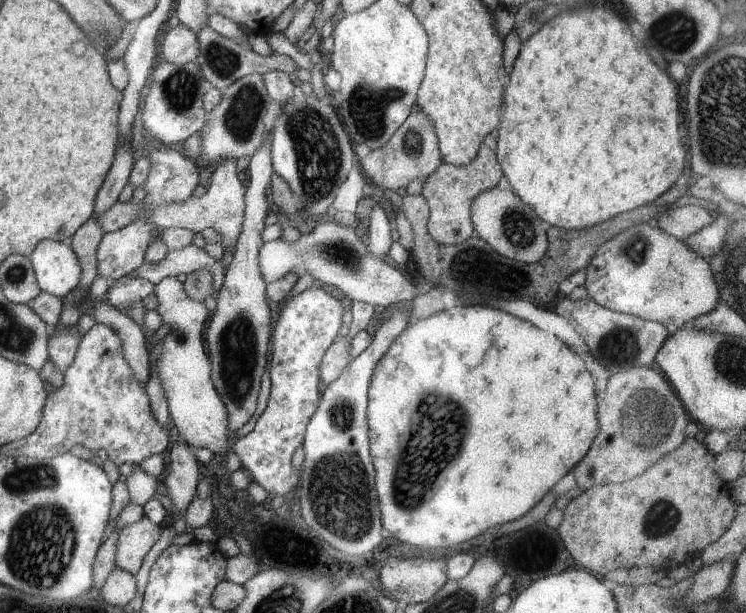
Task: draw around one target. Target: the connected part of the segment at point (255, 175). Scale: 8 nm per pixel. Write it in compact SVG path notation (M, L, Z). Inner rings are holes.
M271 131L263 137L261 146L250 156L249 164L245 169L248 174L249 185L244 192L244 216L241 232L234 243L234 252L224 274L223 283L216 298L216 308L209 316L209 324L205 330L205 344L210 362L210 379L227 411L229 433L235 433L251 418L255 410L255 403L259 392L261 374L268 366L268 342L271 332L269 308L267 307L266 282L261 278L258 266L258 250L262 245L261 231L265 217L269 216L265 190L270 183L269 176L273 173L271 166Z

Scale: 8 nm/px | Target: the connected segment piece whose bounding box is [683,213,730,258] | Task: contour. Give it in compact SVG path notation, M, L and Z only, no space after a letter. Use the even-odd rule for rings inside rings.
M724 213L713 219L707 226L703 226L701 230L697 230L693 234L689 234L684 238L685 246L703 258L711 258L713 254L717 254L725 242L725 234L729 230L730 219Z

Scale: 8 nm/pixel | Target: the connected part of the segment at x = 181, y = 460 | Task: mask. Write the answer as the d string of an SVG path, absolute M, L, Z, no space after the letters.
M183 440L175 442L168 453L169 473L164 484L171 506L167 514L175 520L181 517L181 512L185 512L193 496L196 496L195 486L201 473L199 464L193 456L193 449L187 445L187 442Z

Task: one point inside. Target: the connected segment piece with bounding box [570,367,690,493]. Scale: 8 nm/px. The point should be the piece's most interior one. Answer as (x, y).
(640, 418)

